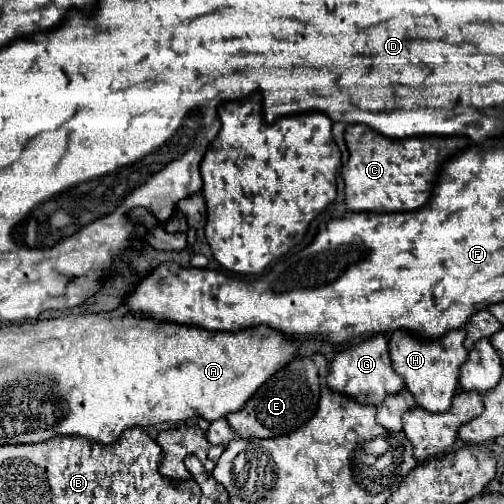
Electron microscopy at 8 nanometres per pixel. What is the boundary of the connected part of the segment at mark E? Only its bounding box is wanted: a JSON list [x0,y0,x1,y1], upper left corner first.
[227,354,327,438]

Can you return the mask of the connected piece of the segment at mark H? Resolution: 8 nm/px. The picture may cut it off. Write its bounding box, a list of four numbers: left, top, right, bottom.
[389,328,467,412]

